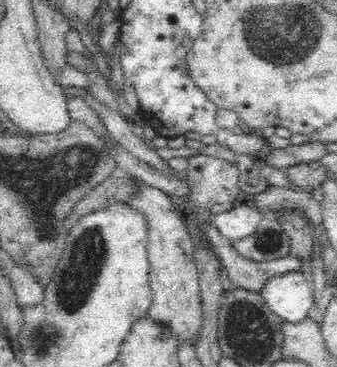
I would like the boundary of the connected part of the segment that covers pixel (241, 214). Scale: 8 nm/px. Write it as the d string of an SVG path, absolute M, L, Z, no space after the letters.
M241 204L229 211L216 214L213 223L217 231L233 244L236 240L252 235L262 219L262 214L257 209Z

